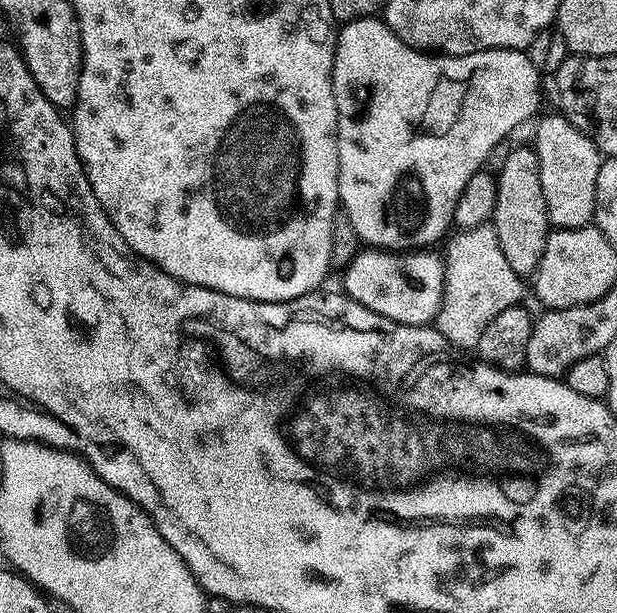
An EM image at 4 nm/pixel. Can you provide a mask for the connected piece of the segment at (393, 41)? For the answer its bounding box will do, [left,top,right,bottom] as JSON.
[333,18,542,253]

